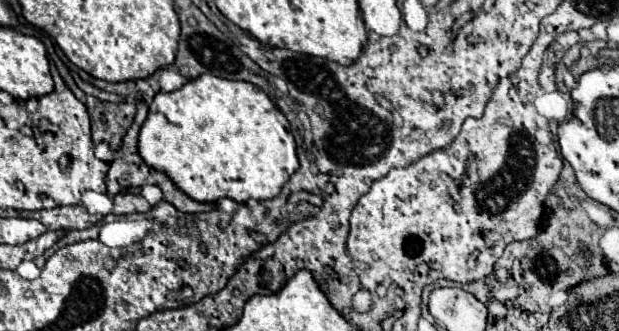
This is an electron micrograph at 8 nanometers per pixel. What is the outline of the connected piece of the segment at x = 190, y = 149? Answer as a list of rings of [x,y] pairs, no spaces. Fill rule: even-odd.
[[[203,74],[179,90],[159,92],[155,96],[139,132],[137,152],[145,164],[165,172],[195,202],[217,202],[219,198],[231,198],[235,202],[271,200],[299,168],[289,122],[269,96],[253,84],[223,80],[213,74]]]

